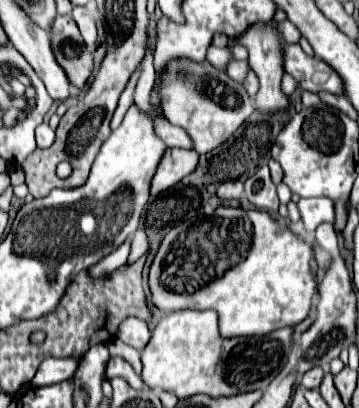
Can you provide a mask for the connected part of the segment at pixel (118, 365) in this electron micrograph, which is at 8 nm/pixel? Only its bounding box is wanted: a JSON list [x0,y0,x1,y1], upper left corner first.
[106,357,146,389]

